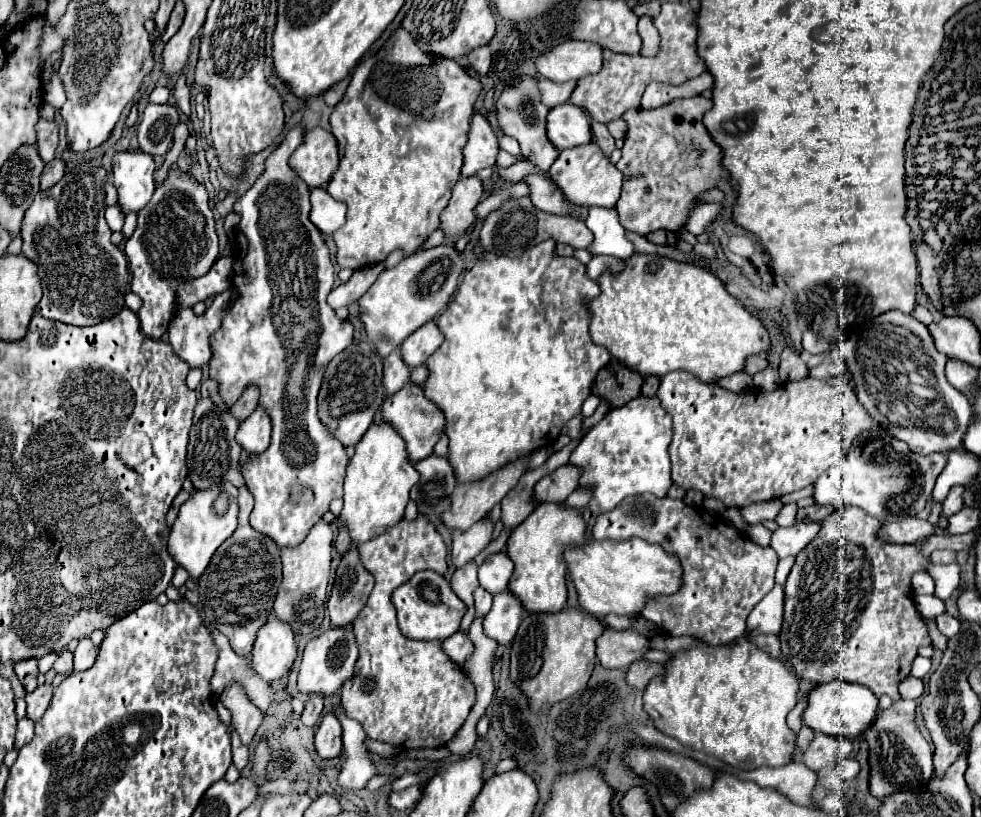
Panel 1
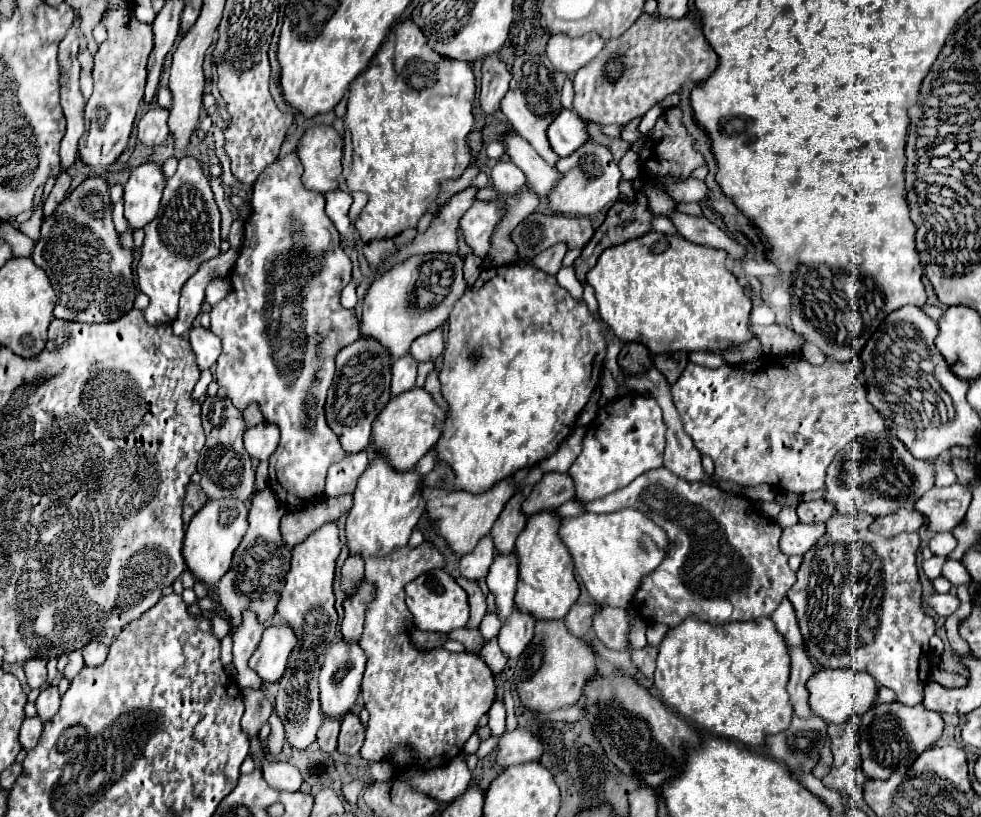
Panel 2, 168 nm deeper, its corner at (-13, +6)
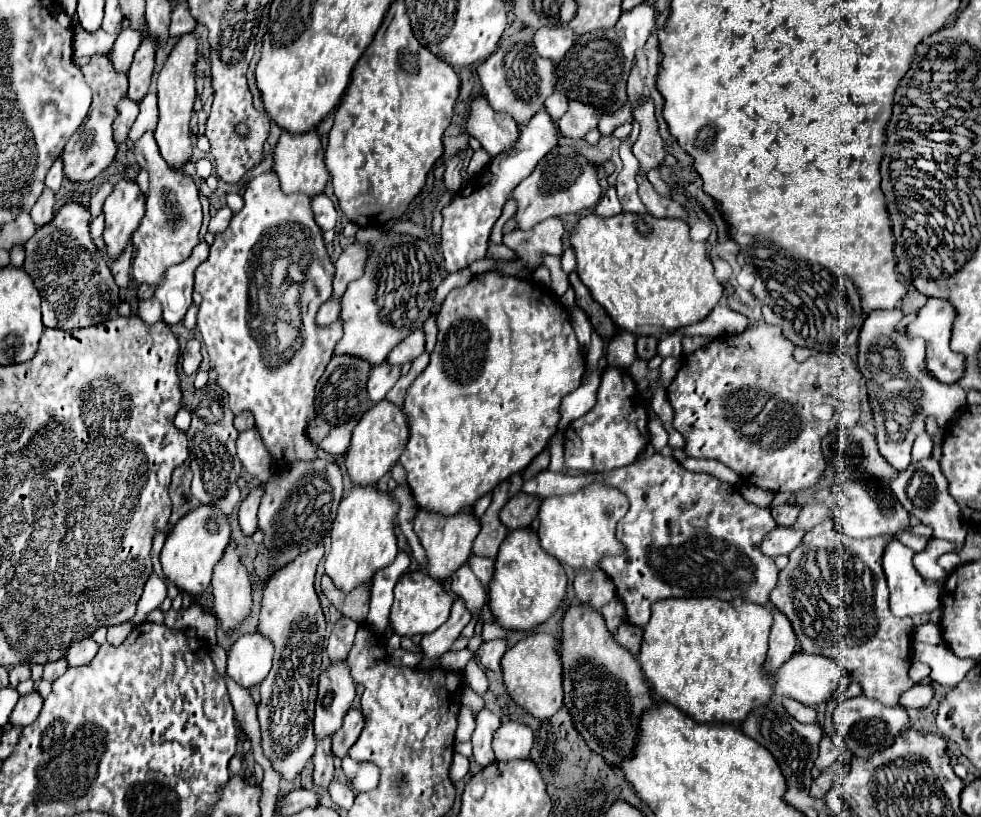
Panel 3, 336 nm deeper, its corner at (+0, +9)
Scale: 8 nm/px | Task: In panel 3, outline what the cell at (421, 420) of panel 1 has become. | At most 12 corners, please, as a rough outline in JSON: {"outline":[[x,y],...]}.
{"outline":[[373,405],[345,453],[353,485],[375,485],[409,439],[403,411]]}

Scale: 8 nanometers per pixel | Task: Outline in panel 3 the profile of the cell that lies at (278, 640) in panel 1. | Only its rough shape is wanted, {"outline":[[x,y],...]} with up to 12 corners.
{"outline":[[241,635],[229,651],[227,675],[241,687],[261,685],[273,643]]}

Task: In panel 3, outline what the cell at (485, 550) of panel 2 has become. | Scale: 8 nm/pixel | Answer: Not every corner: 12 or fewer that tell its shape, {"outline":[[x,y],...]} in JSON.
{"outline":[[467,563],[453,575],[451,589],[467,611],[483,621],[487,591]]}

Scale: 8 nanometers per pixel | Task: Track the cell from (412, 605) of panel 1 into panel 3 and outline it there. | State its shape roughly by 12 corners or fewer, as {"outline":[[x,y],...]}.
{"outline":[[415,571],[395,585],[391,627],[399,637],[439,629],[451,595]]}

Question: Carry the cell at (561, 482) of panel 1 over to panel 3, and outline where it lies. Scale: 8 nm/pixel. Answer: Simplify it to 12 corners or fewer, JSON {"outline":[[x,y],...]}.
{"outline":[[519,493],[501,509],[509,531],[537,517],[537,497]]}

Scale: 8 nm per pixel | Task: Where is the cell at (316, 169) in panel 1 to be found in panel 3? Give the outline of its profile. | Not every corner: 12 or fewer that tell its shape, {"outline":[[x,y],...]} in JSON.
{"outline":[[315,131],[283,133],[273,173],[283,193],[323,193],[329,173]]}

